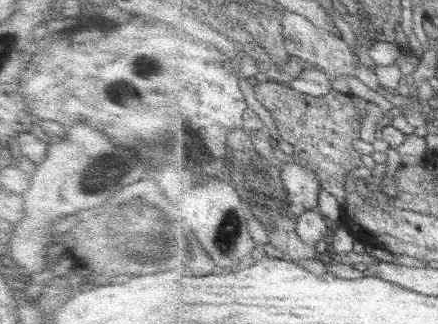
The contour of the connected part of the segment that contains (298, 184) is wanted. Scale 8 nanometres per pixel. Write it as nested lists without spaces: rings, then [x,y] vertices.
[[[291,159],[283,163],[282,173],[289,192],[289,214],[293,218],[299,219],[305,212],[319,207],[324,186],[315,170]]]

